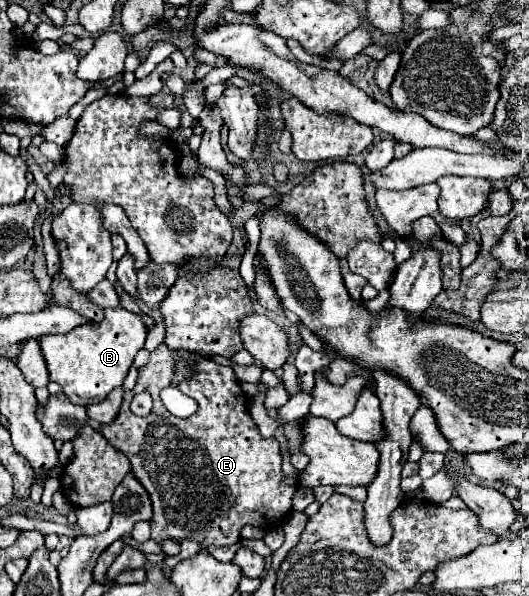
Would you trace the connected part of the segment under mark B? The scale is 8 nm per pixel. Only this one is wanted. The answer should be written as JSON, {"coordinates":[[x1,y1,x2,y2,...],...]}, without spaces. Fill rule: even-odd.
{"coordinates":[[106,308,102,322,82,324,66,334,48,334,40,338,42,354,48,364,50,380,62,386,62,392,82,406,102,402,114,388,122,386,134,356,144,346,146,326,144,322,124,308]]}

